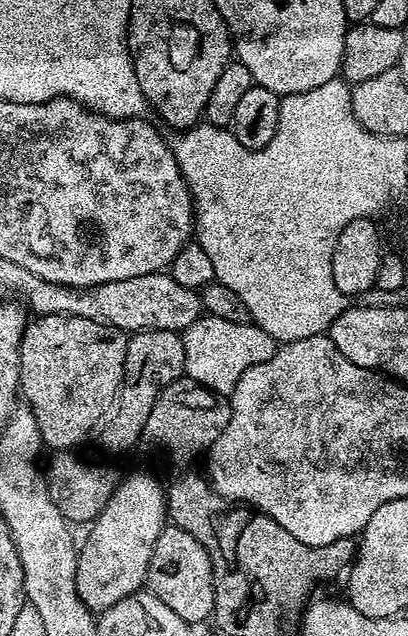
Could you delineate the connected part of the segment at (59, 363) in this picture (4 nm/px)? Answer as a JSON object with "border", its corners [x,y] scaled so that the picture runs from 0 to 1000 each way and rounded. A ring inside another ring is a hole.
{"border":[[[86,497],[69,508],[66,517],[51,531],[51,594],[47,608],[54,627],[69,642],[76,643],[81,654],[98,671],[100,689],[108,700],[125,708],[184,708],[191,698],[203,698],[213,692],[213,684],[230,681],[250,668],[257,656],[282,640],[282,631],[292,619],[292,610],[301,605],[301,583],[306,582],[306,550],[311,549],[314,524],[299,522],[292,516],[279,516],[265,509],[250,509],[218,500],[196,497]]]}

